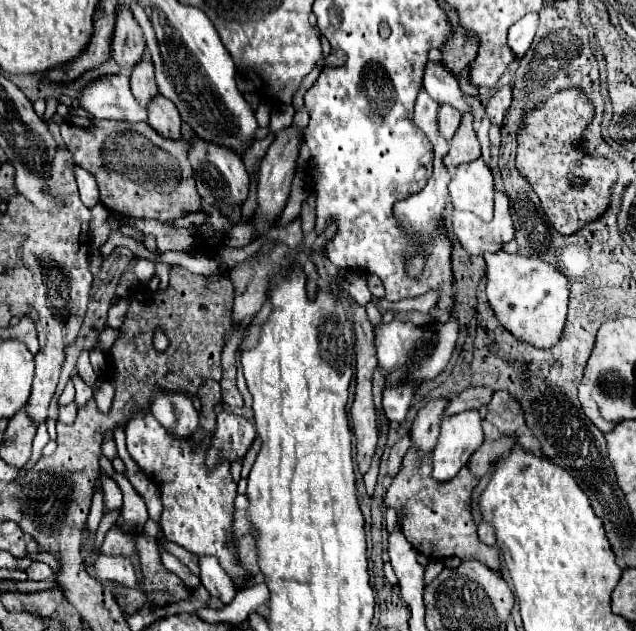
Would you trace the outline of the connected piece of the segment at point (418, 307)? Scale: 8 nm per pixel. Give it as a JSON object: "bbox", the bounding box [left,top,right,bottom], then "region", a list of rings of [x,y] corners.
{"bbox":[382,290,440,323],"region":[[[431,290],[416,298],[406,298],[392,303],[391,308],[383,315],[382,321],[389,323],[394,318],[394,313],[399,312],[419,311],[429,313],[436,306],[439,297],[440,293],[438,291]]]}

